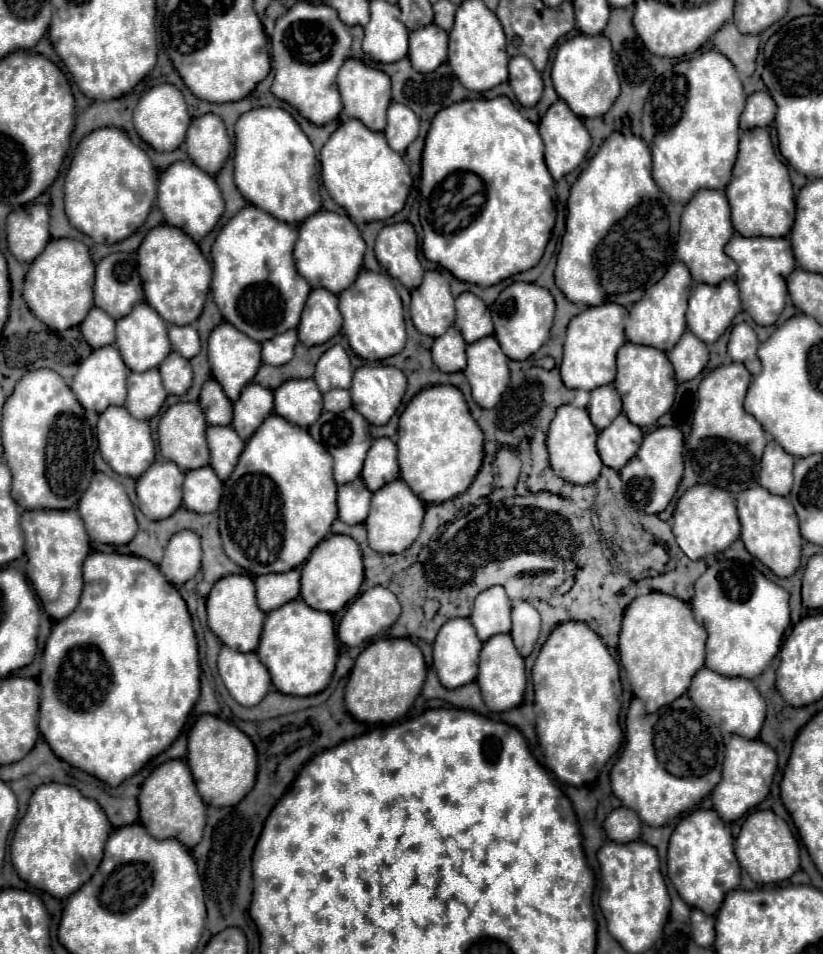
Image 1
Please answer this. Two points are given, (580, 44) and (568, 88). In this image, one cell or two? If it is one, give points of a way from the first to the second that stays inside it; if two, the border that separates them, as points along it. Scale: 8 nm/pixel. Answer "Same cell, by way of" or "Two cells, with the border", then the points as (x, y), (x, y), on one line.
Same cell, by way of (575, 76), (575, 91)

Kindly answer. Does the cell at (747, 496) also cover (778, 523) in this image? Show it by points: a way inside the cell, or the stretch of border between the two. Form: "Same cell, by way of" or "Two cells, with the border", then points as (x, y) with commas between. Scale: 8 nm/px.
Same cell, by way of (761, 511)

